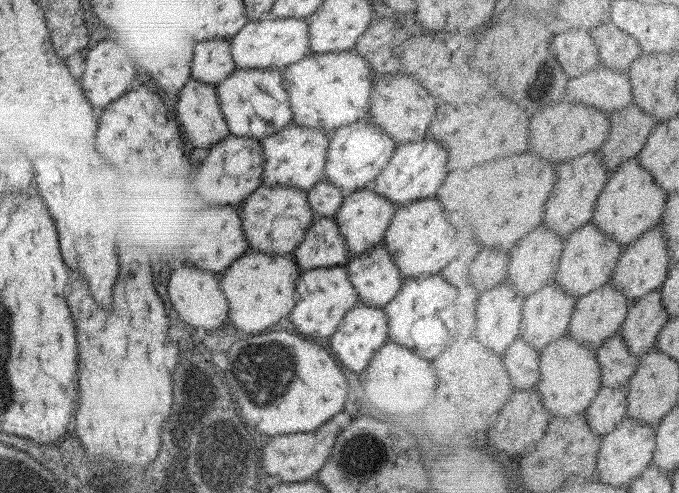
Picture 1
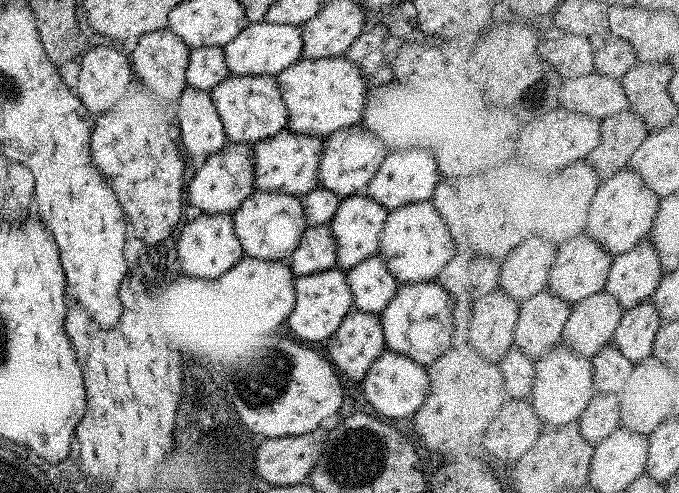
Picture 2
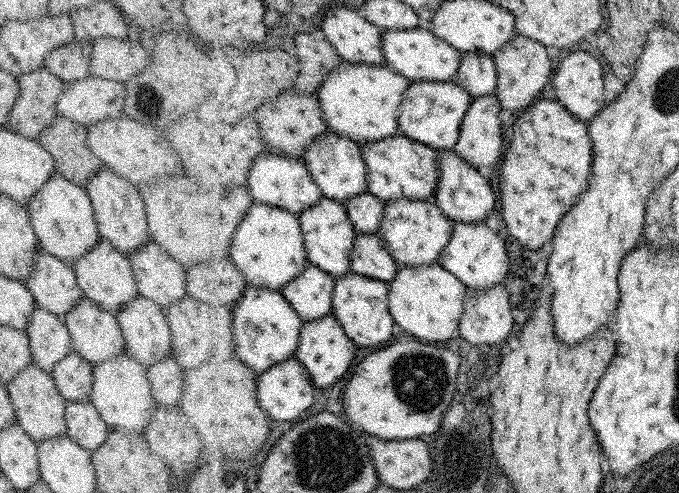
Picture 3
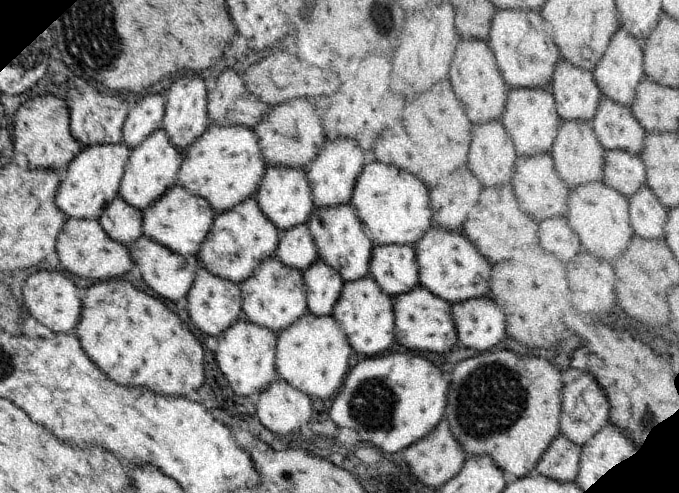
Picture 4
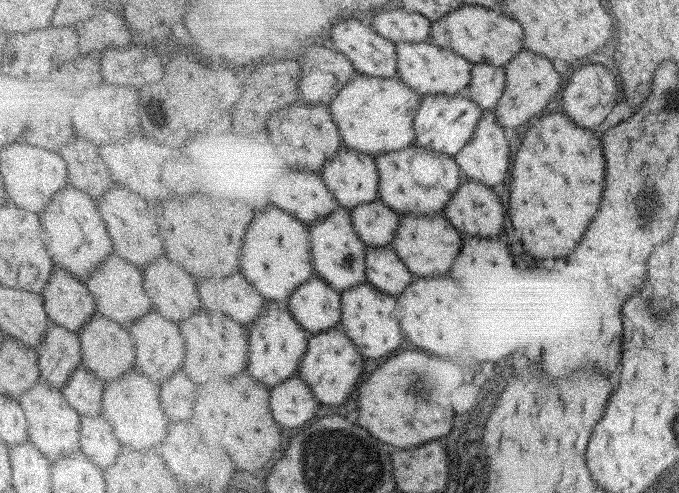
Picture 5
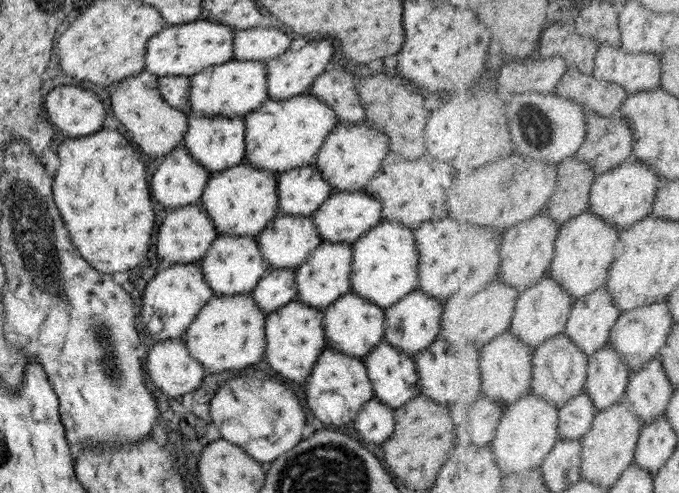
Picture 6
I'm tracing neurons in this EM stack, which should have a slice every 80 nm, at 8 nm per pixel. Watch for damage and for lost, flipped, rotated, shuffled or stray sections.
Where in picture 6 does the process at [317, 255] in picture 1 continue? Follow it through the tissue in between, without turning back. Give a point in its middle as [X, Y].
[277, 288]

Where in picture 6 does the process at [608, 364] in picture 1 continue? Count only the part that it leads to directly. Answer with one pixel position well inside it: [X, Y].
[577, 416]

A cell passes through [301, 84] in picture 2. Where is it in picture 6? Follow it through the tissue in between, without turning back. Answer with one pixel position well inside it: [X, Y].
[281, 135]

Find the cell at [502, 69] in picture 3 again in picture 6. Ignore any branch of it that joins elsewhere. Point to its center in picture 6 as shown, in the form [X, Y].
[154, 128]

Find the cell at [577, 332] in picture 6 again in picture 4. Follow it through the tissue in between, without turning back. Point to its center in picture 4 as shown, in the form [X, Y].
[578, 91]

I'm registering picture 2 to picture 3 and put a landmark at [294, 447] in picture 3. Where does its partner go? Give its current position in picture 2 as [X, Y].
[384, 447]

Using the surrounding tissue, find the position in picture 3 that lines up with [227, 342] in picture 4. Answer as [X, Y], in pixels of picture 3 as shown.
[486, 240]

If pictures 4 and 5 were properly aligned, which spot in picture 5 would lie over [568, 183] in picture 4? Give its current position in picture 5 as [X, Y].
[128, 355]

